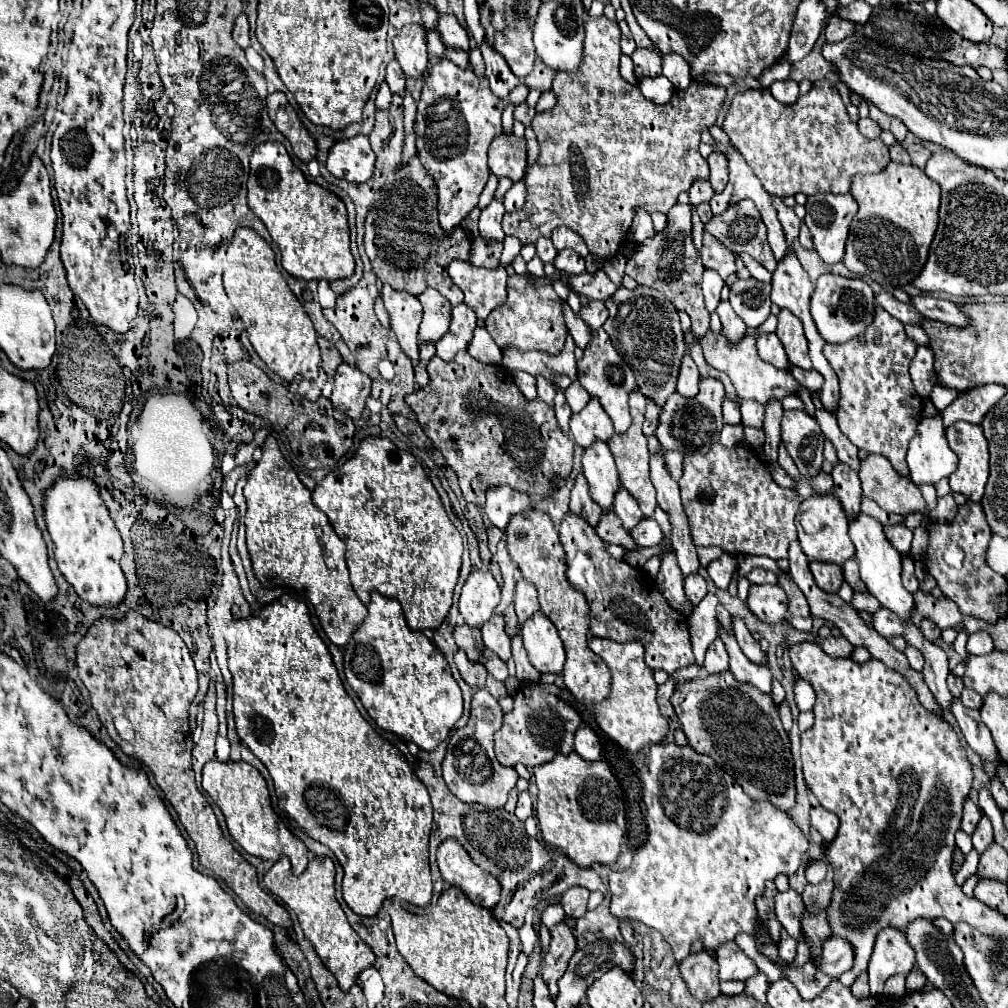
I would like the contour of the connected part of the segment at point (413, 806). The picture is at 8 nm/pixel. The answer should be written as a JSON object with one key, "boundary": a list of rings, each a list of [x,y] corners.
{"boundary":[[[283,594],[281,598],[277,598],[275,602],[263,606],[257,614],[251,614],[249,618],[241,618],[235,620],[225,636],[227,642],[227,654],[229,654],[229,670],[233,674],[233,714],[235,714],[235,726],[237,726],[237,734],[241,738],[241,742],[249,746],[249,750],[265,764],[265,768],[269,770],[273,784],[275,784],[275,792],[279,798],[279,806],[301,826],[307,830],[307,834],[311,838],[315,838],[317,842],[325,844],[327,848],[333,850],[333,854],[337,856],[337,860],[341,862],[345,876],[343,876],[343,898],[349,904],[349,908],[359,914],[359,916],[371,916],[377,914],[381,902],[385,898],[401,898],[405,902],[411,902],[415,906],[425,906],[431,900],[431,890],[433,890],[433,882],[431,882],[431,872],[429,872],[429,834],[431,834],[431,826],[433,826],[433,810],[431,810],[431,802],[429,802],[429,794],[427,788],[423,786],[423,782],[419,782],[419,778],[415,776],[415,772],[411,770],[411,766],[407,764],[405,756],[385,738],[381,738],[373,726],[359,714],[355,702],[351,700],[351,696],[345,692],[345,686],[337,674],[337,668],[333,664],[333,658],[325,646],[325,642],[321,640],[321,636],[317,634],[315,626],[311,624],[309,618],[309,608],[305,606],[305,602],[295,600],[289,594]]]}

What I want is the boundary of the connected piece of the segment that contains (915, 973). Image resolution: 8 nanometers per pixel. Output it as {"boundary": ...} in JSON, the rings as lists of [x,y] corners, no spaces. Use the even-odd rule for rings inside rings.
{"boundary":[[[913,968],[913,970],[911,970],[911,974],[907,976],[907,990],[911,990],[911,992],[915,992],[915,990],[923,990],[925,982],[927,982],[925,974],[923,974],[921,970]]]}

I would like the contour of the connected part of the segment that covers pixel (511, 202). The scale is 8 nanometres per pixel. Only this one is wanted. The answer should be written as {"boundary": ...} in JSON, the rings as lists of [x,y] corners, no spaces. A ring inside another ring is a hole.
{"boundary":[[[523,180],[515,182],[515,184],[513,184],[513,186],[507,190],[507,194],[505,194],[505,198],[503,198],[505,210],[507,210],[507,212],[521,210],[521,208],[523,208],[523,204],[525,204],[525,196],[527,196],[525,182],[523,182]]]}

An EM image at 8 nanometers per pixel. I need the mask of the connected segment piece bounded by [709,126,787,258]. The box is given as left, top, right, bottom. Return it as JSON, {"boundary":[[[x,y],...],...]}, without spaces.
{"boundary":[[[711,126],[709,132],[711,132],[711,136],[719,142],[719,152],[727,154],[727,158],[729,158],[729,184],[727,184],[727,188],[725,188],[721,194],[715,194],[715,196],[711,198],[711,210],[713,210],[713,214],[715,214],[715,216],[717,216],[717,214],[723,214],[723,212],[727,210],[727,206],[731,206],[731,204],[735,204],[735,202],[739,202],[739,200],[743,200],[743,198],[751,198],[751,200],[755,202],[755,206],[759,208],[759,212],[761,212],[761,216],[763,216],[763,222],[765,222],[765,226],[767,226],[773,256],[775,256],[775,258],[783,258],[783,254],[787,252],[787,242],[785,242],[785,238],[783,238],[783,228],[779,226],[779,220],[777,220],[775,208],[771,206],[769,194],[763,190],[759,178],[757,178],[757,176],[753,174],[753,170],[747,166],[745,158],[729,146],[729,138],[727,138],[727,134],[723,132],[723,128],[721,128],[721,126]]]}

